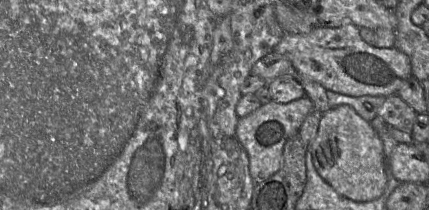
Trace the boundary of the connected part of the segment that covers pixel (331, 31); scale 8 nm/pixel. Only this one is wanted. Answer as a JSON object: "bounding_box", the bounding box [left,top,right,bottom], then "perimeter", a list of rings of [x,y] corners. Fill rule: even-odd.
{"bounding_box":[273,25,412,97],"perimeter":[[[355,25],[314,27],[306,34],[285,33],[273,52],[289,59],[303,78],[319,83],[327,91],[352,97],[396,95],[412,77],[411,62],[405,53],[396,47],[378,48],[367,44]]]}

